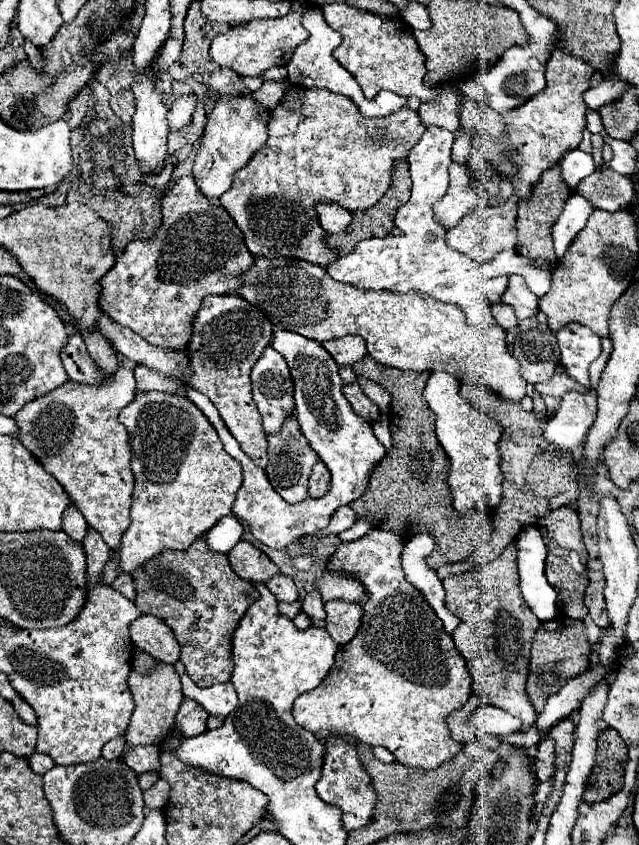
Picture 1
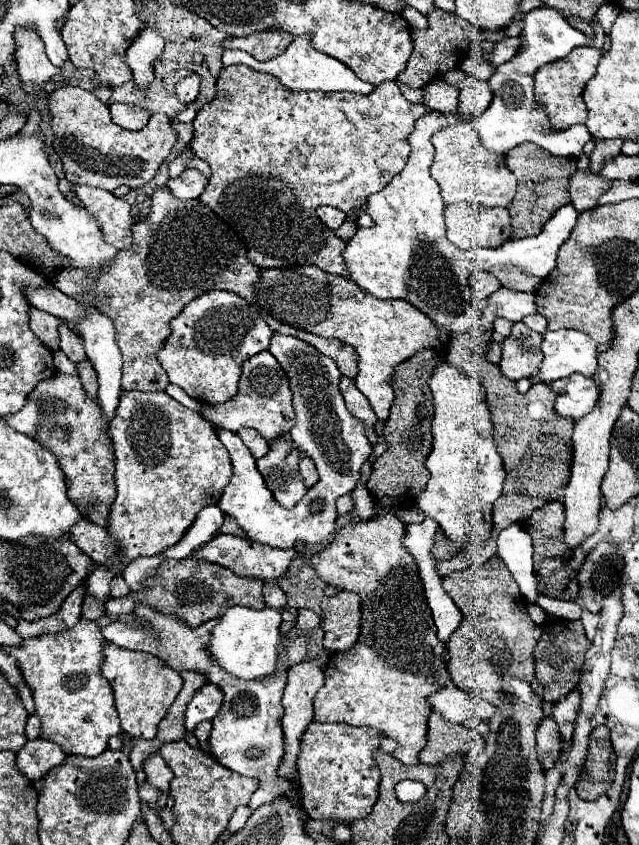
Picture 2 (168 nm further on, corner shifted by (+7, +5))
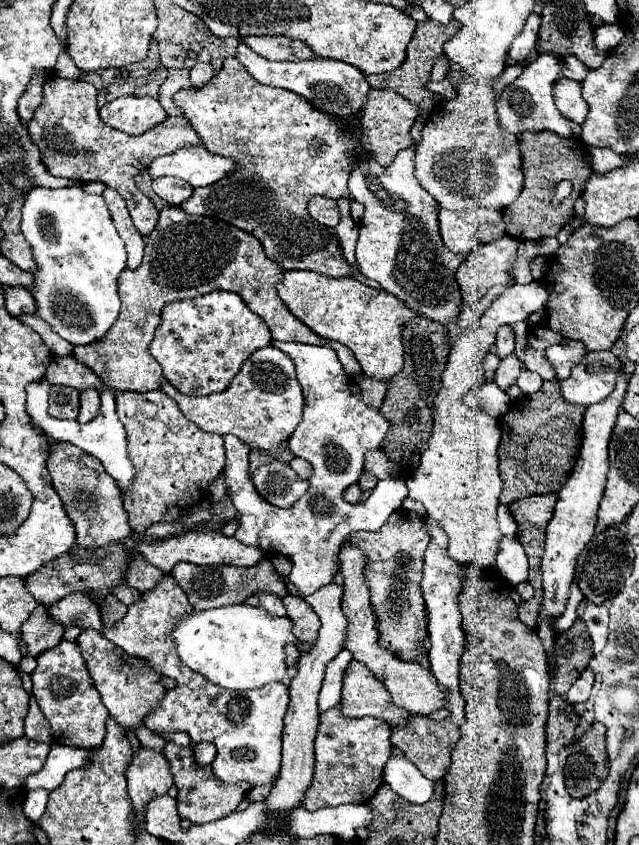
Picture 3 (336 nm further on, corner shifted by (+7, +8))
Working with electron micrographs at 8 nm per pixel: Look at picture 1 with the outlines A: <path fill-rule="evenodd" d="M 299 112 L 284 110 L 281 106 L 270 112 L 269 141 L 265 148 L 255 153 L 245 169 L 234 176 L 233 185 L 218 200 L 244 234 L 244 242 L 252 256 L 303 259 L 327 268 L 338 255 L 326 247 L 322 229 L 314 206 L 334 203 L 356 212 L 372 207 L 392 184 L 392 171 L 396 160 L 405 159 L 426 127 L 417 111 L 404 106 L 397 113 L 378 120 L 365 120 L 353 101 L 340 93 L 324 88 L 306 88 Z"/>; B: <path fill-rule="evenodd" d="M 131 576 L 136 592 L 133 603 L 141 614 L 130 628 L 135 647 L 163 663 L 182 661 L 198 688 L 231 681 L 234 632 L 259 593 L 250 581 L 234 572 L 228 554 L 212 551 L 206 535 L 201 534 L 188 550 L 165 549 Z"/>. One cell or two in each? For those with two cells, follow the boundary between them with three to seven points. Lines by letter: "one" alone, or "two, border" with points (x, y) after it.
A: one
B: two, border (141, 614), (146, 613), (157, 616), (172, 631), (179, 644), (180, 659)

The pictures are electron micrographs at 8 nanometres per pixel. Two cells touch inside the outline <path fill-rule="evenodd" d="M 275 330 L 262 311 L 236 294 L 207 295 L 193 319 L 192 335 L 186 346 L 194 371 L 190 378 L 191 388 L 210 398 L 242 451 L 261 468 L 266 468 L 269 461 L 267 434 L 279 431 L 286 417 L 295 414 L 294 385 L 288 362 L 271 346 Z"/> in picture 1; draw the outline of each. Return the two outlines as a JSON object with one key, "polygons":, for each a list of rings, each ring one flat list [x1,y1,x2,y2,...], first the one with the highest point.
{"polygons":[[[207,295,197,310,186,348,194,375,190,386,210,398,226,428,257,467,268,466,267,433,252,396,251,372,276,328,256,306,230,295]],[[271,345,266,346,251,372,252,396,265,433,279,431,286,417,295,414,294,385,288,362]]]}

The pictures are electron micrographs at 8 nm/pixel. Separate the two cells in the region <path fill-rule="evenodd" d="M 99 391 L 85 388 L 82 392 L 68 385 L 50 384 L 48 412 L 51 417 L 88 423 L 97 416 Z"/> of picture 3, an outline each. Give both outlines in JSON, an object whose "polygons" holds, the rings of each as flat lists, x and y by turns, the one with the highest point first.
{"polygons":[[[50,384,48,412,51,417,77,420,80,410,80,392,68,385]],[[85,388,80,392,80,410,77,416,78,423,88,423,97,416,100,407,99,391,94,388]]]}

